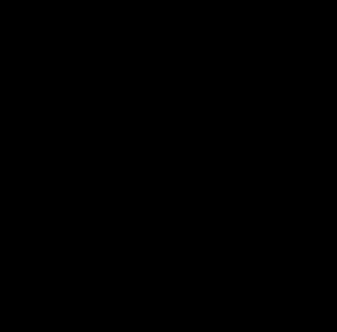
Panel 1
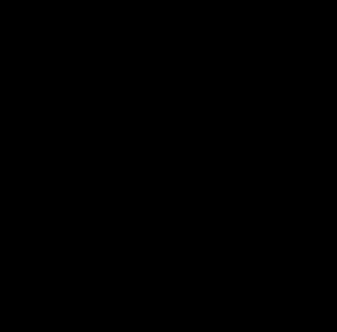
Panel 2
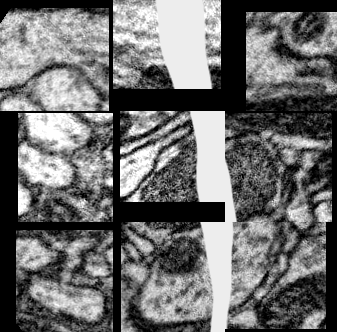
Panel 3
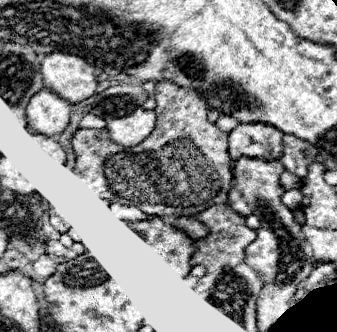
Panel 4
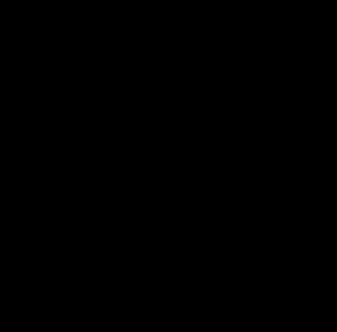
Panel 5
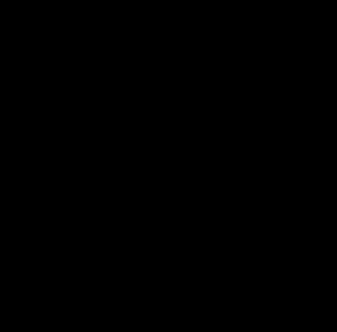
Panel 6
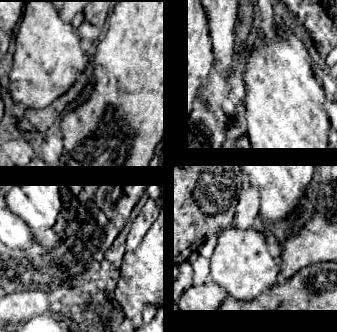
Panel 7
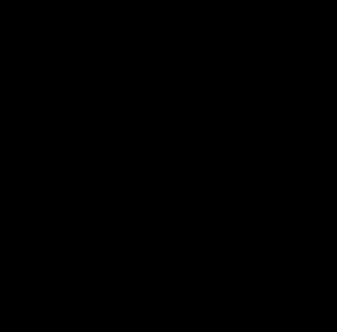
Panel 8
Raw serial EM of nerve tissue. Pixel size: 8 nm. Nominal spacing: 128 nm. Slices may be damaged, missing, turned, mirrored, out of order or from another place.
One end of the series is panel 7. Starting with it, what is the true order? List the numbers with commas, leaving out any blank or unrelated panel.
7, 3, 4

